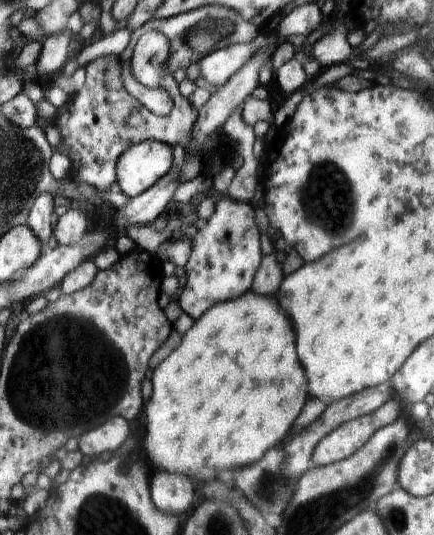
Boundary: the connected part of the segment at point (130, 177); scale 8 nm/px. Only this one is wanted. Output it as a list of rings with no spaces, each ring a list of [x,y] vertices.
[[[159,141],[132,145],[120,156],[116,166],[119,191],[136,197],[151,189],[173,166],[171,146]]]

